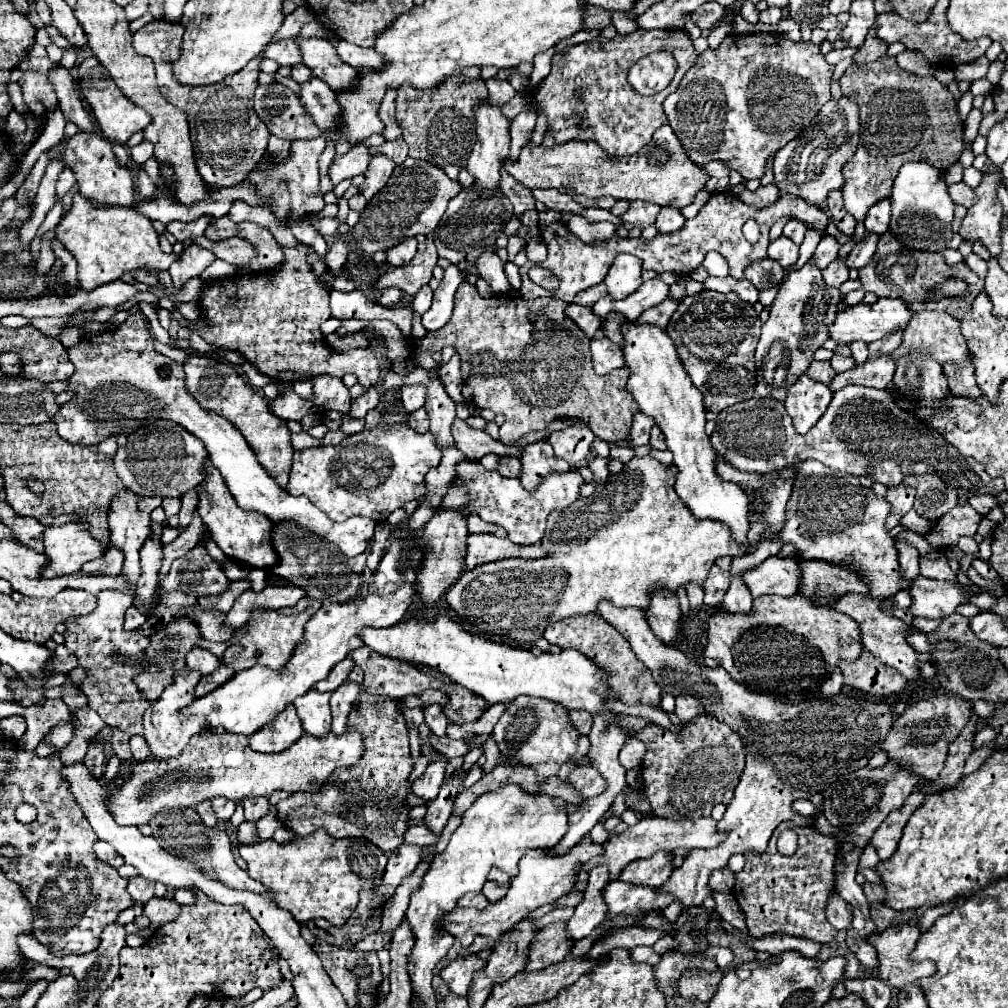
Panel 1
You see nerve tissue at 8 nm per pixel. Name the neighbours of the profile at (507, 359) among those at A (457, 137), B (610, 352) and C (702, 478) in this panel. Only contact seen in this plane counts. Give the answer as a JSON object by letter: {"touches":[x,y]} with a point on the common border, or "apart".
{"A":"apart","B":{"touches":[592,363]},"C":{"touches":[630,391]}}

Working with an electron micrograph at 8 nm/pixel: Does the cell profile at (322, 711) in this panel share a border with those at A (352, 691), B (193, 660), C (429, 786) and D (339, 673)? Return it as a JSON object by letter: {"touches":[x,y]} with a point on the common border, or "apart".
{"A":{"touches":[330,711]},"B":"apart","C":"apart","D":{"touches":[322,691]}}

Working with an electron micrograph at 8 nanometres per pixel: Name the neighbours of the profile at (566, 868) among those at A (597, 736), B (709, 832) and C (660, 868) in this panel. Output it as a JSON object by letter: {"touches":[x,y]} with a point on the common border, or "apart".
{"A":{"touches":[569,848]},"B":{"touches":[591,858]},"C":"apart"}

